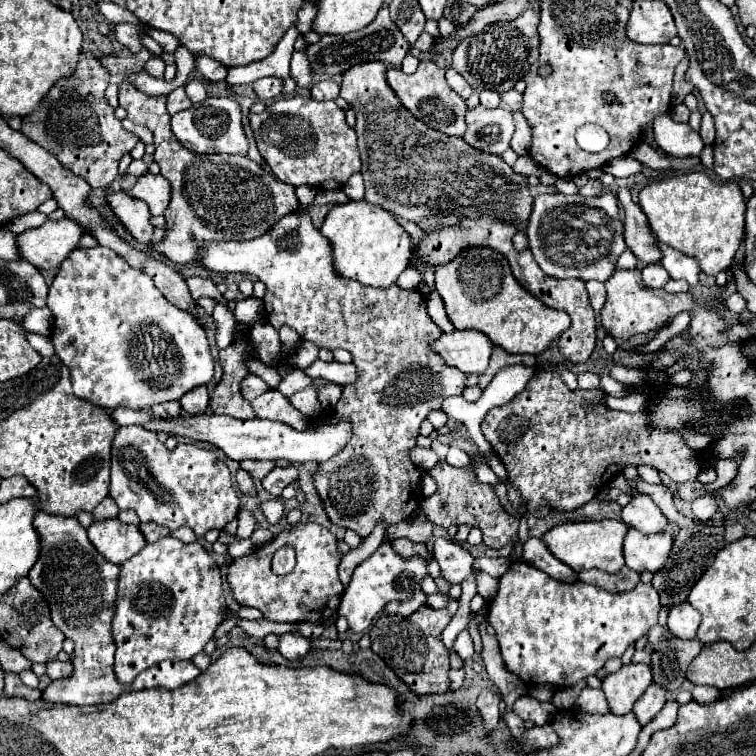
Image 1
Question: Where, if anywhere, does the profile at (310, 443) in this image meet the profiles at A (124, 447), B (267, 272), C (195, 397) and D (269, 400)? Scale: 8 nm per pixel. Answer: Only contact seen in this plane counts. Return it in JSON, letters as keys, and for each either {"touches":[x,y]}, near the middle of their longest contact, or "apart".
{"A":{"touches":[147,429]},"B":{"touches":[347,441]},"C":{"touches":[193,415]},"D":{"touches":[284,422]}}

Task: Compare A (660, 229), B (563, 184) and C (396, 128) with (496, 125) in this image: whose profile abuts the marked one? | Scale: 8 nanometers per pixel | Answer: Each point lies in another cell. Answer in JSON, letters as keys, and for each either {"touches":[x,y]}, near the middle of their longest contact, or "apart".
{"A":"apart","B":"apart","C":{"touches":[479,150]}}

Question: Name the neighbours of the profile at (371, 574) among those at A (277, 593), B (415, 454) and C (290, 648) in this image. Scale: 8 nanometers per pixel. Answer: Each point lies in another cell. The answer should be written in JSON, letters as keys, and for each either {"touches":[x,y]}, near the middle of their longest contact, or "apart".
{"A":{"touches":[340,600]},"B":"apart","C":"apart"}

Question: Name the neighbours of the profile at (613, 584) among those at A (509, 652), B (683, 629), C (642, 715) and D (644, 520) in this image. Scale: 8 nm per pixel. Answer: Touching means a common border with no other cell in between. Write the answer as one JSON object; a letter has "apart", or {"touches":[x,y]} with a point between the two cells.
{"A":{"touches":[605,588]},"B":"apart","C":"apart","D":"apart"}

